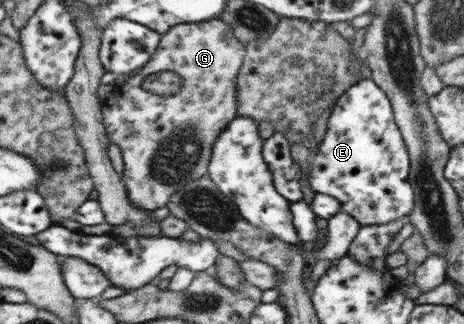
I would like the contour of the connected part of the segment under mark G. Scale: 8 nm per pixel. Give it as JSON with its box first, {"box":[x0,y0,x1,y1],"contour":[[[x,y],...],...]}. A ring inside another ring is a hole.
{"box":[102,17,245,211],"contour":[[[219,17],[188,24],[179,24],[161,38],[161,49],[153,53],[153,58],[141,69],[140,73],[128,78],[126,82],[114,88],[112,104],[103,104],[102,116],[106,135],[111,142],[121,148],[124,163],[123,177],[129,202],[134,207],[153,211],[166,207],[179,188],[187,182],[199,179],[208,173],[208,165],[211,163],[213,144],[217,136],[221,135],[229,122],[235,119],[235,75],[243,63],[245,47],[233,37],[233,29],[227,22]],[[157,72],[175,72],[183,78],[183,85],[179,93],[163,97],[151,90],[146,90],[144,80],[148,75]]]}

